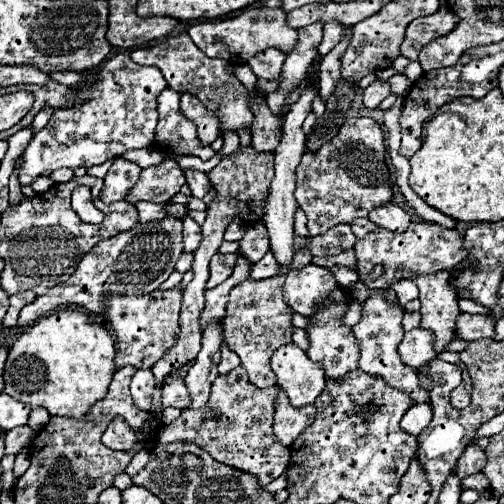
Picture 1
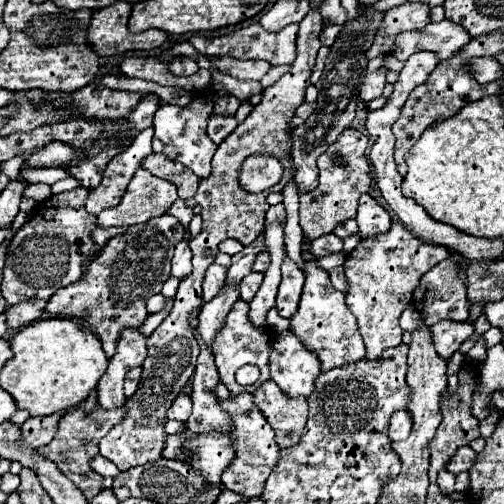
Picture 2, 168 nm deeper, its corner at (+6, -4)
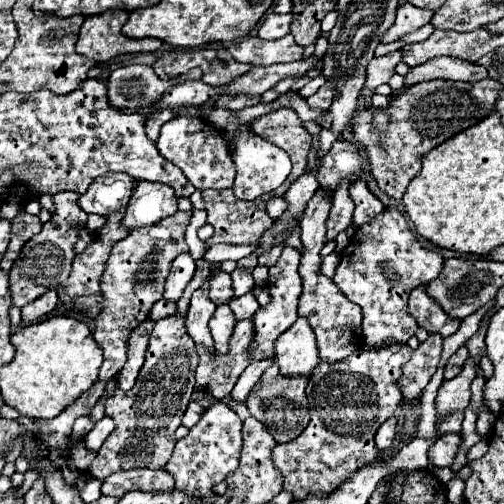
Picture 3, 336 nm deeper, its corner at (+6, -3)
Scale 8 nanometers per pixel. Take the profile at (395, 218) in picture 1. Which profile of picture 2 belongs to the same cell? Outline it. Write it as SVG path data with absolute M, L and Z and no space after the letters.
M362 196L360 206L358 206L358 226L360 226L360 236L374 236L374 234L384 234L386 228L392 224L392 216L388 210L384 210L372 196Z

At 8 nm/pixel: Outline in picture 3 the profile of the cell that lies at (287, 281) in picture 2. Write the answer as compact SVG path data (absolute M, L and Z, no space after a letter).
M284 247L280 259L274 267L270 267L270 275L266 279L266 289L270 293L270 303L260 307L254 315L254 341L250 345L250 359L270 359L274 357L274 343L276 339L296 323L298 313L298 299L302 295L302 279L298 275L300 265L300 251L292 247Z

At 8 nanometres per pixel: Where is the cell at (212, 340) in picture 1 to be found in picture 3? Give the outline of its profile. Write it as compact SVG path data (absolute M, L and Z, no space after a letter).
M250 253L248 257L244 257L244 259L240 259L238 261L238 267L234 269L234 273L232 273L232 287L234 287L234 293L236 293L236 297L240 297L240 295L246 295L246 293L250 293L252 291L252 287L254 287L254 279L252 279L252 271L254 271L254 267L258 265L258 255L254 255L254 253Z

